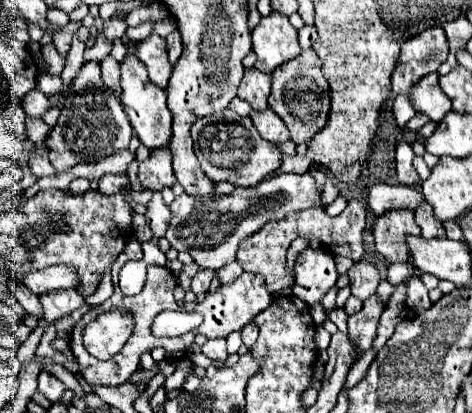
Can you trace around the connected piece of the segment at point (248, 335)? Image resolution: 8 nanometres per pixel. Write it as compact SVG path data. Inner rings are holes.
M250 321L250 323L242 329L242 341L244 341L244 345L252 347L252 345L256 343L256 339L258 339L258 327L254 325L254 321Z

